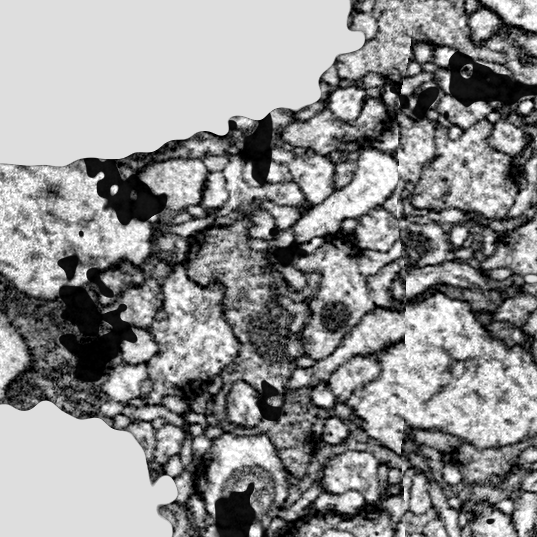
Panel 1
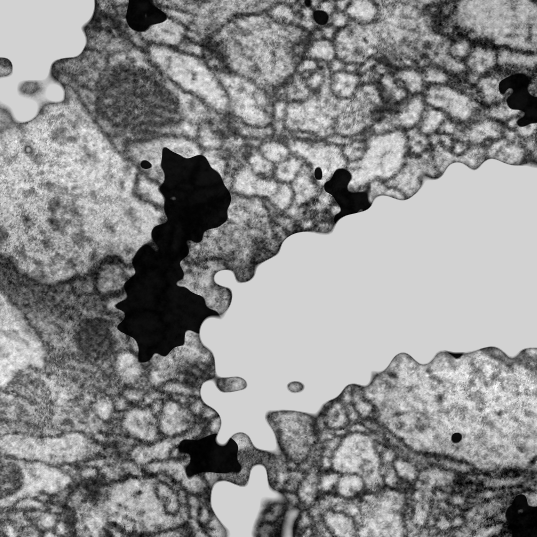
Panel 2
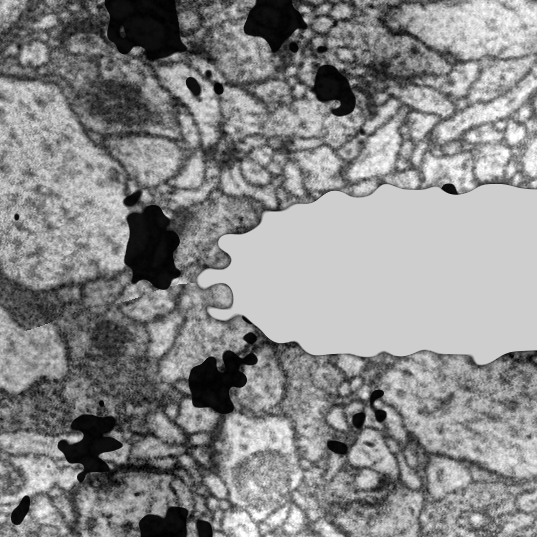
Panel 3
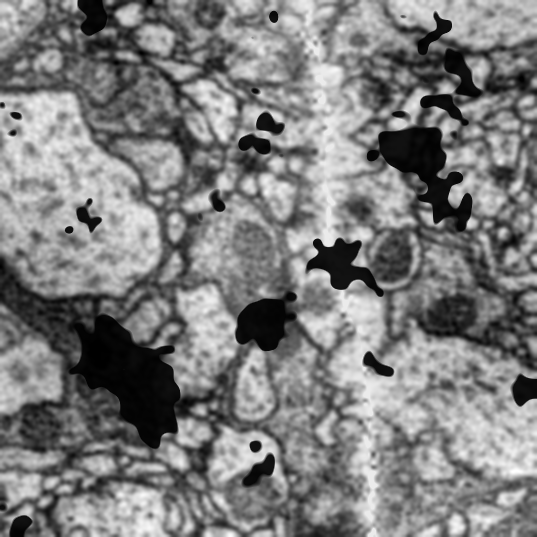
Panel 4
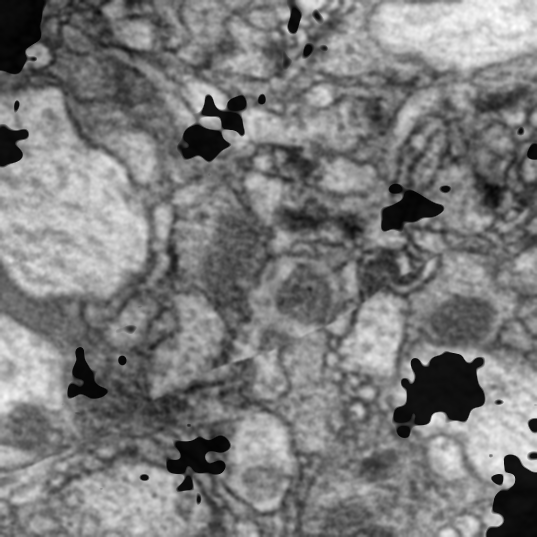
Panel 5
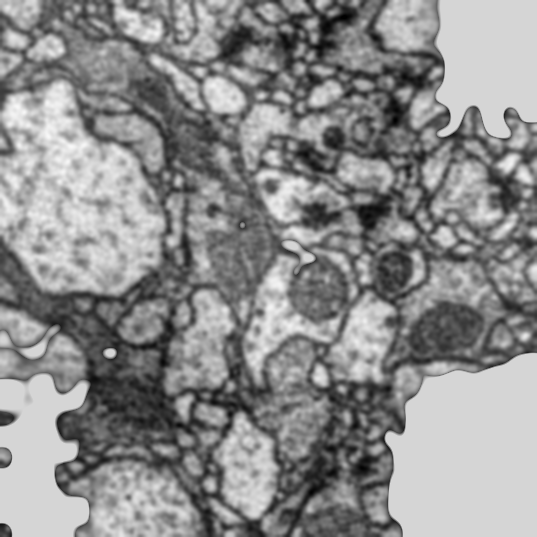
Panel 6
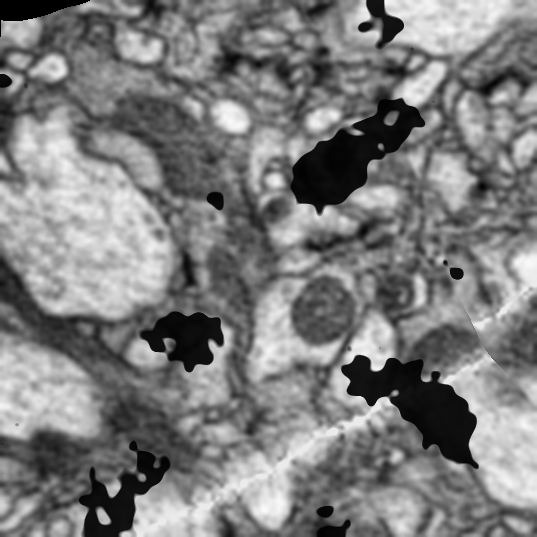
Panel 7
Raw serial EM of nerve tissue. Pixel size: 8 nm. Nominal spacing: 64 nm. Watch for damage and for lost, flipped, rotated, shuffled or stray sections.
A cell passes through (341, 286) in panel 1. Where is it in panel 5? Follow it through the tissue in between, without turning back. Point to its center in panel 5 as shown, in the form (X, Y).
(348, 275)

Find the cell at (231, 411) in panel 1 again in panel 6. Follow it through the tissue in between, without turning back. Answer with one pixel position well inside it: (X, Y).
(302, 296)

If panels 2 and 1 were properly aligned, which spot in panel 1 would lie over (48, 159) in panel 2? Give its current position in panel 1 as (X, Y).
(48, 178)

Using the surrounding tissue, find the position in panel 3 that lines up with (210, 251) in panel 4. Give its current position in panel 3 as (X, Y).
(196, 243)

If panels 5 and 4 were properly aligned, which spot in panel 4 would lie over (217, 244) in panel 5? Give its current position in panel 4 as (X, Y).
(231, 248)

